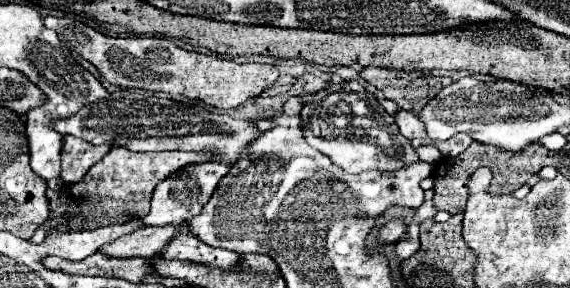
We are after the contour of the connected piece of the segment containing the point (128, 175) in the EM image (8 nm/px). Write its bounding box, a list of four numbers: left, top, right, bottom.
[47,147,211,231]

